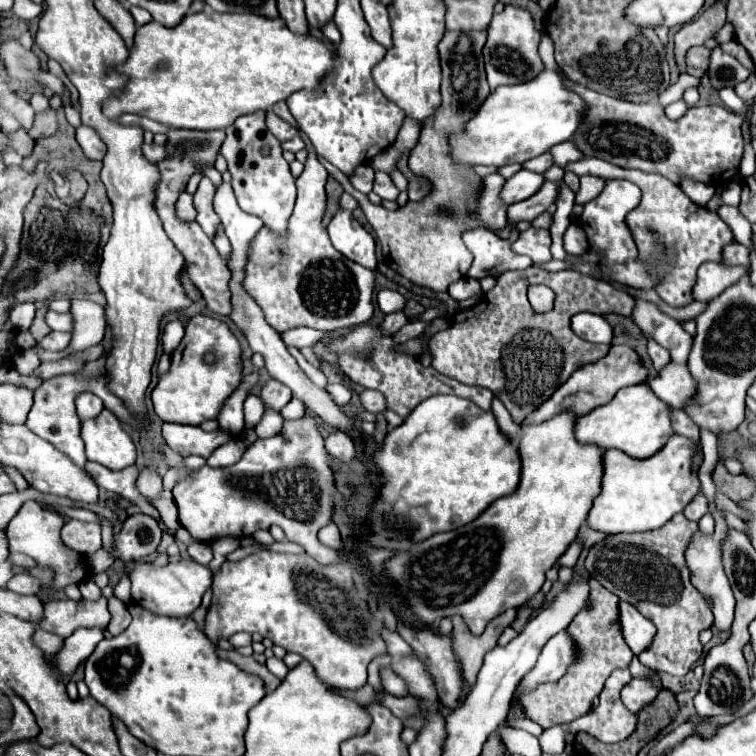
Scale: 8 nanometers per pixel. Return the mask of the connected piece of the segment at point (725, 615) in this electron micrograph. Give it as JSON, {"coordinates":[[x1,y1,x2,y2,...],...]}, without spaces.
{"coordinates":[[716,513,716,531,714,531,714,535,702,535,698,531,694,535,688,551,686,551,686,561,688,561,688,567,692,571,692,581,706,595,706,599,712,607,712,613,714,613,714,629,718,629,722,633,730,633,732,623,734,623,734,605,736,605,730,583,728,583,728,579,724,575,724,569,722,569,722,563,720,563,720,539,724,539,726,531,728,531,728,527,726,527,722,515]]}

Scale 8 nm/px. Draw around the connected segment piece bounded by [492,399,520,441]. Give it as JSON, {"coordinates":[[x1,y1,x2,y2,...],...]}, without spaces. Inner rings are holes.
{"coordinates":[[498,399,492,401,492,413,494,413,494,417,496,417,498,425,500,425,500,431,502,431,504,435,508,435,510,441,514,441,516,435,518,435,518,431,520,431,520,425,516,425,516,423,512,421,510,413,502,407,502,403,500,403]]}

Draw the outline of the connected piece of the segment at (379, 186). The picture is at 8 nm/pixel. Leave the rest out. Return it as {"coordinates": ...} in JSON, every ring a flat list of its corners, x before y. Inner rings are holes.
{"coordinates":[[376,171,376,181,374,181,374,193,378,193,382,199,388,199,388,201,396,201,398,197,398,189,396,185,392,183,390,175,384,173,384,171]]}

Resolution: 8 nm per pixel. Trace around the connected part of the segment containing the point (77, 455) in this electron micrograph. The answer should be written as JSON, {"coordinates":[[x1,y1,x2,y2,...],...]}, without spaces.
{"coordinates":[[58,375,58,377,52,377,52,379,44,381,44,385,38,387,36,393,34,393,34,405,32,405,30,413,28,413,26,425,38,437,46,439,58,451,62,451,64,455,68,455,80,469,84,469,86,455,84,455,84,443,80,439,80,417,76,415,76,407,74,407,74,399,76,399,76,395,80,391,92,391,92,393,96,393,102,399,104,407,114,413,119,419,130,423,130,425,134,425,134,427,138,427,138,423,128,413,128,409,124,407,124,403,106,389,106,379,104,377,94,379,94,381,82,381,76,375]]}

